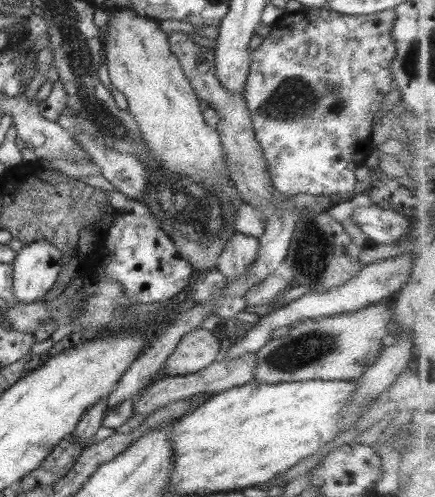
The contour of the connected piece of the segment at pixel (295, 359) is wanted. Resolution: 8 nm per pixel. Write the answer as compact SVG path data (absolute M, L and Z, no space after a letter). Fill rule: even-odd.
M387 301L350 313L305 320L291 326L285 336L269 340L254 356L256 382L278 384L305 380L356 381L384 349L381 340L390 334L391 307Z

